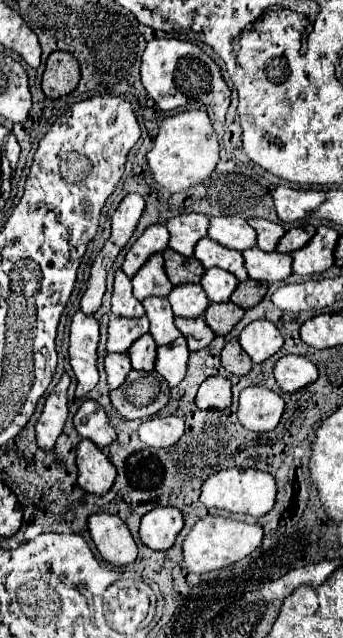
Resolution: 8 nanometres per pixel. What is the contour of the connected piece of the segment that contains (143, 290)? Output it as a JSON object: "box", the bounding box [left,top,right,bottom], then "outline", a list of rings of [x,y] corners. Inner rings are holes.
{"box":[133,253,173,301],"outline":[[[155,253],[147,259],[147,263],[135,273],[133,281],[133,295],[143,301],[151,295],[169,295],[173,285],[169,283],[165,269],[163,269],[163,255]]]}

